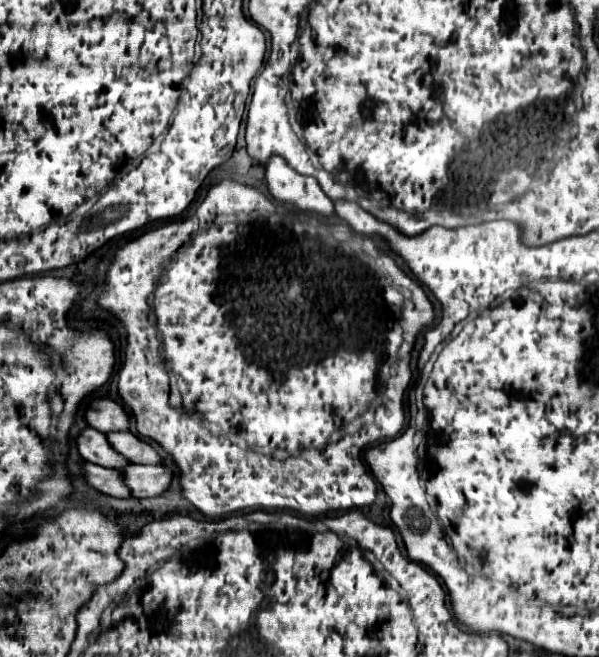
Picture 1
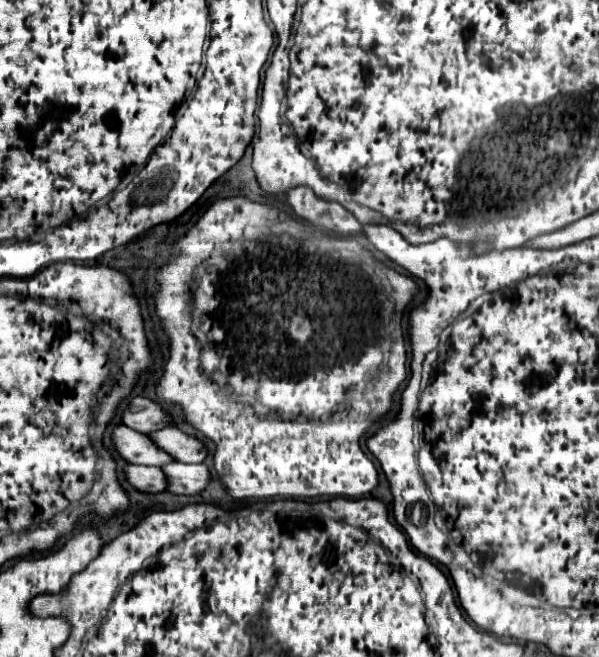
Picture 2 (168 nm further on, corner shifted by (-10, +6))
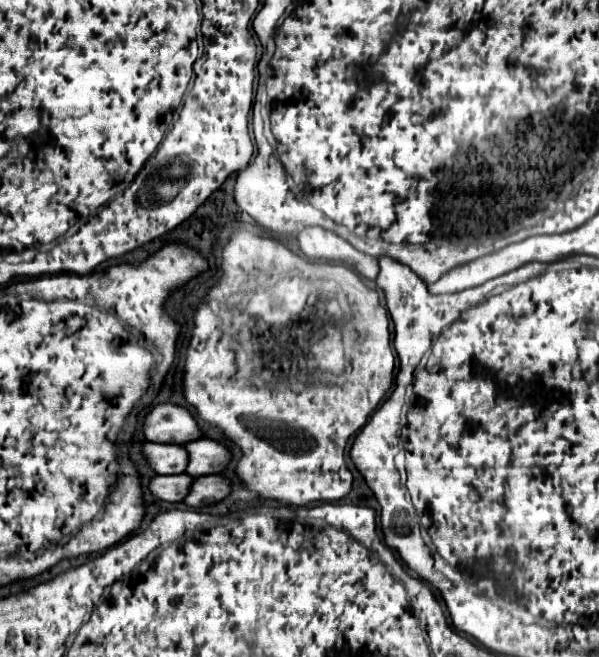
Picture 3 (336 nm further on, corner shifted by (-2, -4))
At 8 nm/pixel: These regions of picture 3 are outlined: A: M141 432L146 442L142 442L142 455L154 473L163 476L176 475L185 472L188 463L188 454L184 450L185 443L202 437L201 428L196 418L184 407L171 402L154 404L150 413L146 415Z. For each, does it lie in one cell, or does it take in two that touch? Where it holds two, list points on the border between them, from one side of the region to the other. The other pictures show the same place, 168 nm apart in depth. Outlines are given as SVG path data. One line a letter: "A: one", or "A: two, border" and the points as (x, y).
A: two, border (146, 441), (164, 443), (182, 445)

